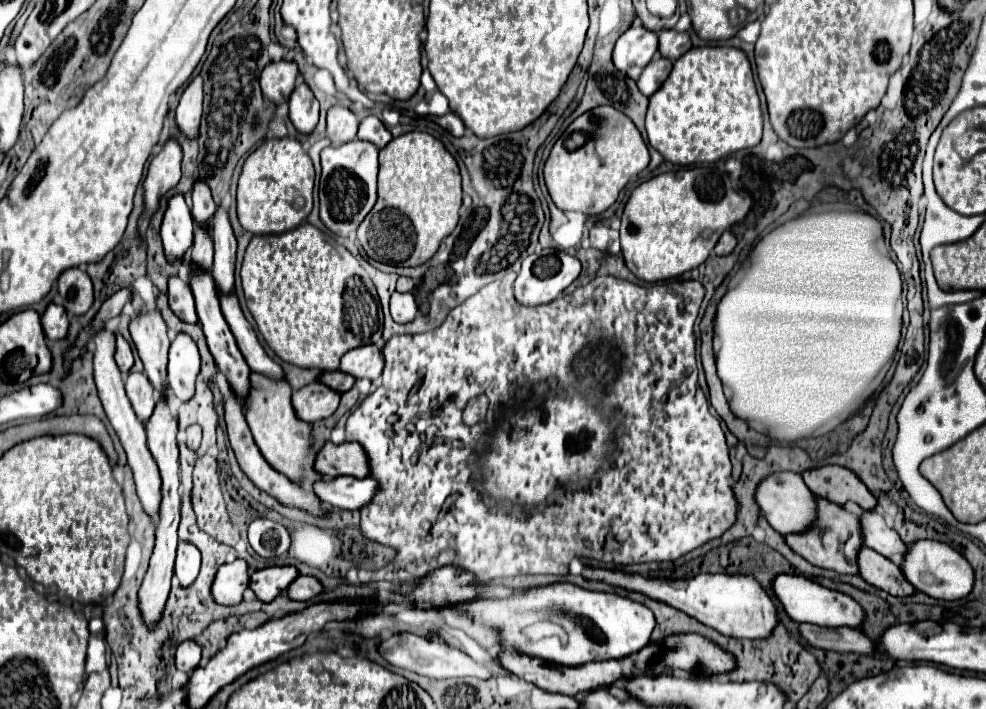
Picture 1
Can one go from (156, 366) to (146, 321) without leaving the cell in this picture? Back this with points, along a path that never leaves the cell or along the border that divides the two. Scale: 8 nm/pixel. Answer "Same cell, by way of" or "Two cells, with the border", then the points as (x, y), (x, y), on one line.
Same cell, by way of (153, 336)

